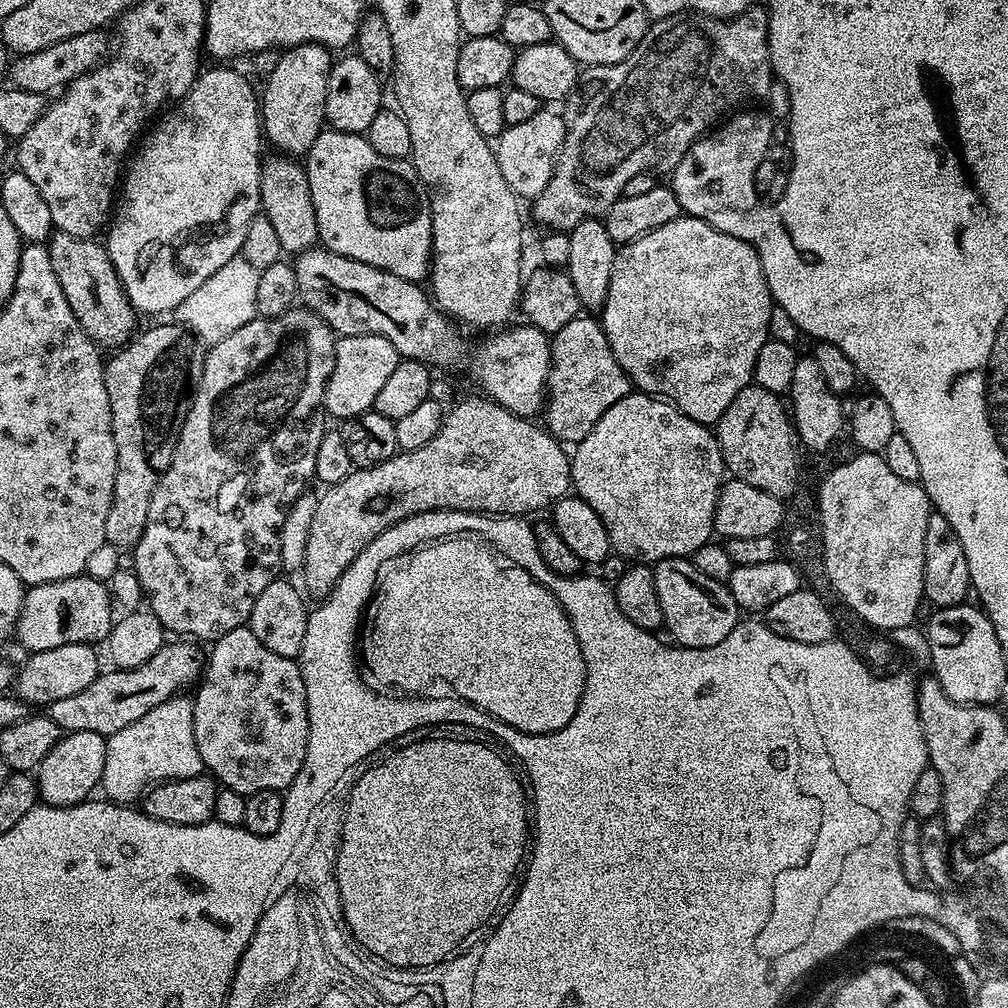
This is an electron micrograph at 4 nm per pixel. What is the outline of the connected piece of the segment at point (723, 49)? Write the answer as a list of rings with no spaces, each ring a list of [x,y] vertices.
[[[753,6],[748,11],[728,19],[709,16],[702,12],[676,12],[672,16],[653,19],[648,25],[648,32],[642,38],[642,42],[638,42],[635,50],[626,58],[622,58],[622,62],[617,64],[593,64],[583,69],[582,83],[568,97],[566,101],[568,109],[563,109],[562,112],[566,134],[556,159],[556,168],[552,172],[552,177],[546,182],[542,194],[536,197],[531,205],[537,222],[545,224],[543,227],[548,230],[571,230],[578,222],[603,217],[604,213],[608,211],[608,207],[624,195],[626,182],[630,182],[630,178],[634,178],[634,174],[642,174],[647,171],[653,174],[659,174],[659,172],[671,173],[672,169],[678,166],[678,162],[682,162],[682,154],[686,154],[686,150],[690,150],[690,146],[695,140],[705,135],[717,121],[727,117],[733,110],[747,105],[744,104],[747,100],[756,100],[759,96],[760,99],[767,97],[773,79],[774,73],[770,62],[770,46],[768,45],[767,7]]]

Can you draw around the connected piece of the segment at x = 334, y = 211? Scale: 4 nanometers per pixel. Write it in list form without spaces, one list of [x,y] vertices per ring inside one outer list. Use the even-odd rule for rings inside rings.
[[[325,130],[321,132],[320,137],[314,142],[314,146],[306,154],[306,171],[308,181],[310,182],[310,198],[314,202],[314,214],[318,222],[319,243],[328,251],[339,256],[348,256],[351,260],[366,262],[366,266],[374,266],[386,270],[403,280],[420,282],[429,275],[430,261],[432,259],[432,202],[428,194],[428,189],[420,180],[420,175],[416,173],[416,168],[408,160],[395,160],[386,158],[370,146],[367,135],[359,132],[338,132],[335,130]]]

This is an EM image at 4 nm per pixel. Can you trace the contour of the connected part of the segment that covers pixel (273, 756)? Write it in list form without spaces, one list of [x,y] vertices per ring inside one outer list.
[[[247,626],[235,628],[226,634],[215,637],[212,653],[206,656],[206,667],[194,688],[192,696],[192,709],[194,710],[194,742],[198,746],[200,763],[223,787],[234,790],[244,797],[254,794],[258,790],[274,790],[280,792],[287,789],[294,782],[298,770],[302,770],[302,762],[306,758],[306,746],[308,745],[308,707],[306,706],[306,686],[302,682],[300,665],[291,656],[274,654],[274,650],[266,650],[258,638],[254,638],[252,631]]]

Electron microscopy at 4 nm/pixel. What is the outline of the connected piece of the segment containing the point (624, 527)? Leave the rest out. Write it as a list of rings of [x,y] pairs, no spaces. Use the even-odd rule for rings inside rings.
[[[639,390],[633,391],[626,398],[614,402],[614,406],[610,406],[610,410],[606,410],[606,414],[602,414],[602,418],[598,418],[594,430],[590,430],[590,434],[586,434],[586,438],[582,438],[579,444],[575,445],[570,459],[572,462],[572,488],[575,495],[581,496],[594,509],[594,514],[598,514],[598,518],[602,518],[602,526],[606,526],[606,534],[612,543],[612,552],[624,557],[626,561],[651,566],[660,560],[675,556],[688,558],[698,550],[698,546],[709,543],[713,539],[714,510],[718,502],[720,486],[726,479],[724,459],[716,441],[715,431],[709,425],[694,422],[694,418],[681,412],[675,404],[663,398],[647,395]]]

